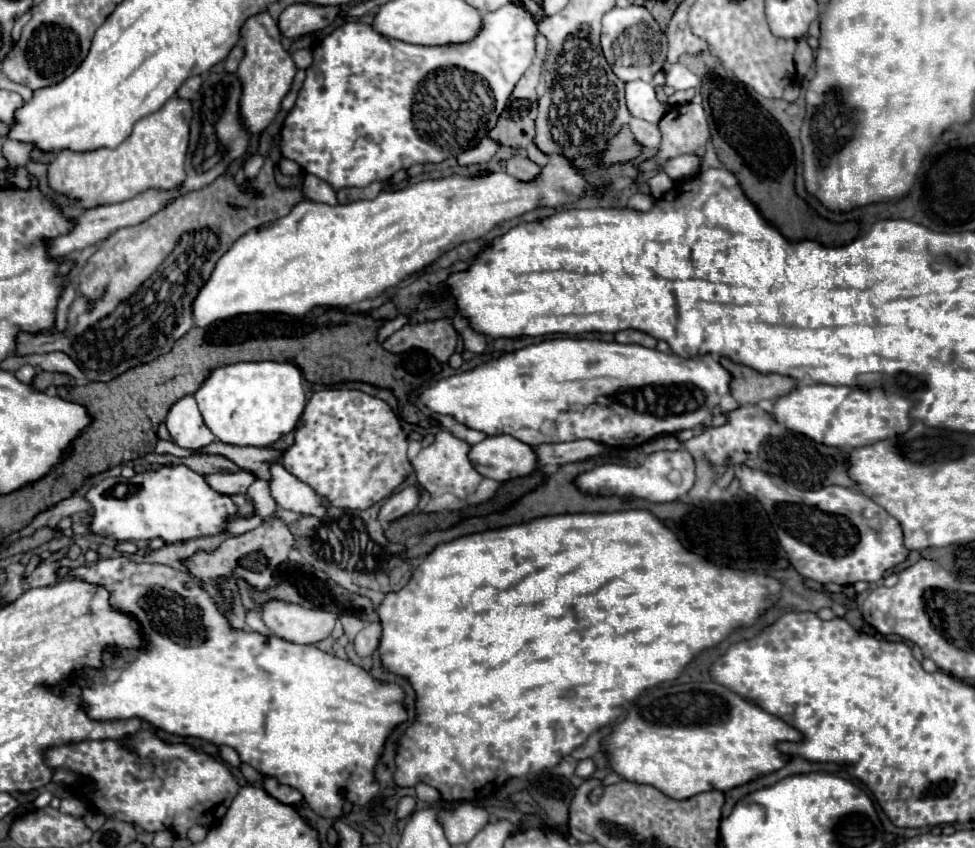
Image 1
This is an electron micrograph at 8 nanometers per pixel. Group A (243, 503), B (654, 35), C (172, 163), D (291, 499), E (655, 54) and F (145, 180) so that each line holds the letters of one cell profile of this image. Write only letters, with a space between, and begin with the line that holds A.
A
B E
C F
D

